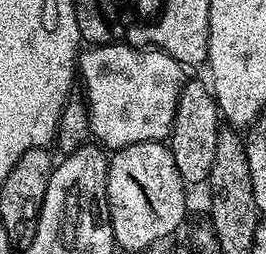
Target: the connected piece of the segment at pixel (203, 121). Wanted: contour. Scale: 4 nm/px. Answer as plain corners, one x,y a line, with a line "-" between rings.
187,79
183,83
168,137
170,153
172,158
176,158
176,170
180,170
180,178
188,186
205,185
209,181
220,127
218,101
214,98
211,85
202,80

